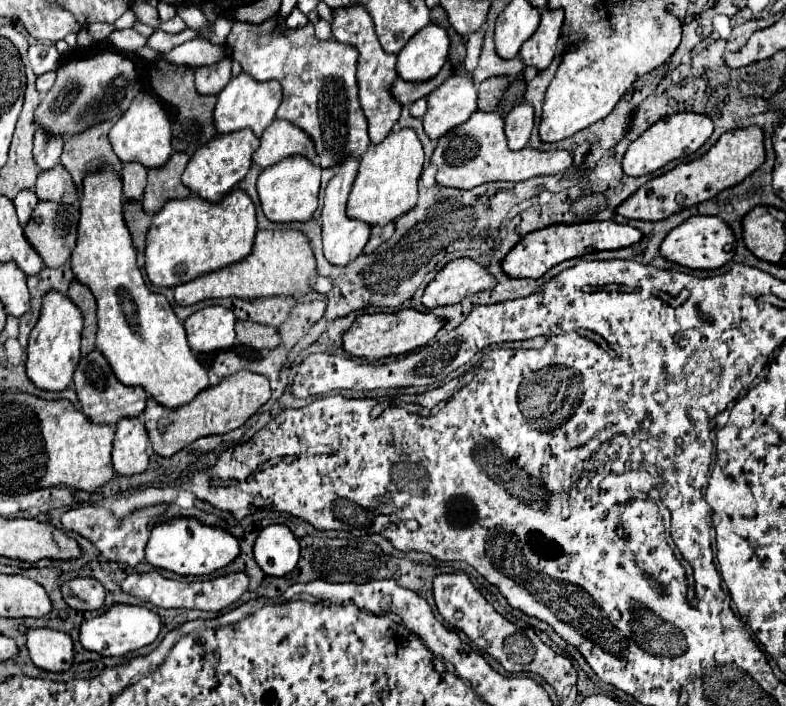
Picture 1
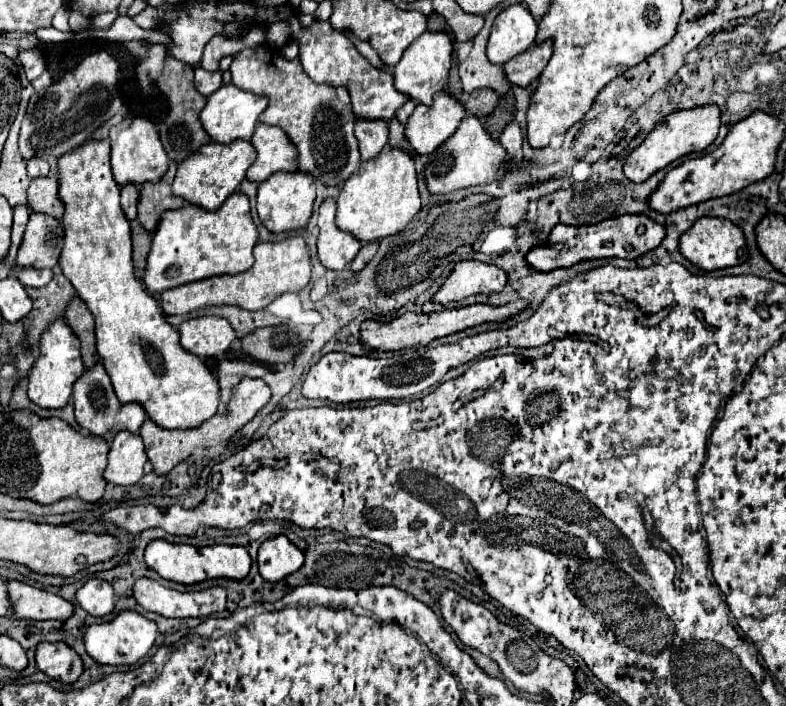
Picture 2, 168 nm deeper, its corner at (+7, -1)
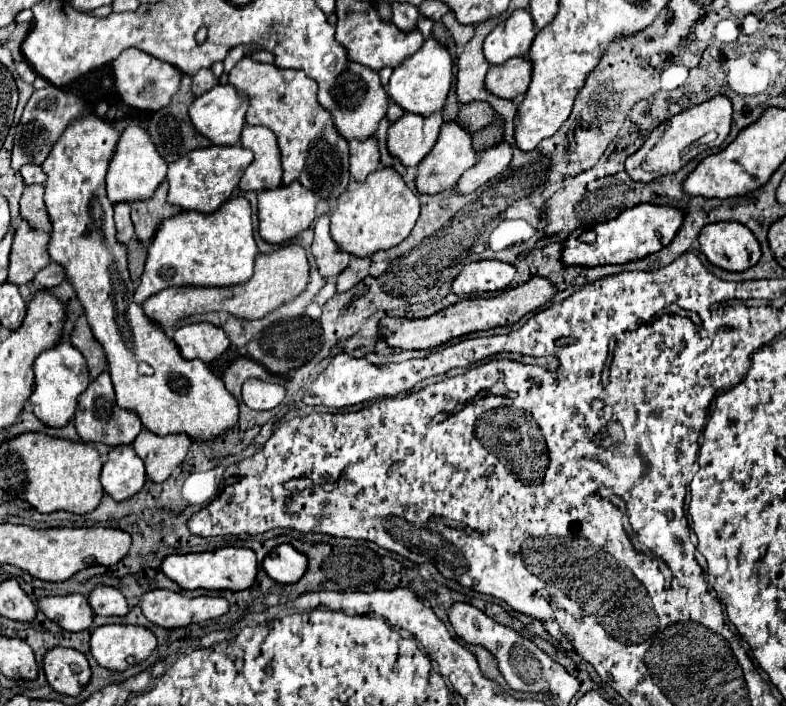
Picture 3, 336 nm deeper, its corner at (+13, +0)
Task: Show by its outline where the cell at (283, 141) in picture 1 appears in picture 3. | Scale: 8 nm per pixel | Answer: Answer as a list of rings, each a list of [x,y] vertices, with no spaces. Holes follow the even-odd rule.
[[[246,125],[240,145],[254,153],[254,161],[244,171],[240,187],[244,191],[264,191],[278,187],[282,183],[282,165],[274,133],[266,127]]]

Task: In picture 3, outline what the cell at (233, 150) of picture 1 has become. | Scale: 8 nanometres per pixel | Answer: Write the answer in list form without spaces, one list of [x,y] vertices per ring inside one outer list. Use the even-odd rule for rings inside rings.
[[[212,145],[206,149],[194,149],[194,153],[188,153],[168,165],[168,201],[186,211],[212,213],[230,199],[250,161],[252,153],[242,145]]]

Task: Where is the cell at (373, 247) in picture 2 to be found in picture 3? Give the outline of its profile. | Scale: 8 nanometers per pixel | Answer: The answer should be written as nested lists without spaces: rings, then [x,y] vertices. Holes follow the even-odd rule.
[[[352,257],[350,265],[338,275],[338,283],[336,283],[338,293],[348,291],[358,281],[362,281],[368,275],[368,267],[370,267],[370,257]]]

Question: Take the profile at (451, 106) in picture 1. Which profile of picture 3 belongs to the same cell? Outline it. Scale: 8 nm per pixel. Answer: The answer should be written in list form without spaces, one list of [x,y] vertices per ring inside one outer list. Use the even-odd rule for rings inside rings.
[[[404,113],[388,129],[388,151],[398,157],[406,167],[418,165],[436,145],[442,125],[442,113],[436,113],[434,117]]]

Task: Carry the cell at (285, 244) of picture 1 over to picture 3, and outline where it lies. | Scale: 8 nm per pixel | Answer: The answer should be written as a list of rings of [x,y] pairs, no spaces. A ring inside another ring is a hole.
[[[284,245],[272,253],[258,253],[254,275],[246,283],[230,285],[230,287],[168,287],[152,297],[148,297],[142,307],[144,313],[154,319],[160,327],[172,327],[178,319],[194,315],[194,313],[208,313],[208,311],[226,311],[234,317],[242,319],[260,319],[268,315],[272,309],[280,307],[282,303],[298,297],[308,283],[308,259],[306,251],[296,245]]]

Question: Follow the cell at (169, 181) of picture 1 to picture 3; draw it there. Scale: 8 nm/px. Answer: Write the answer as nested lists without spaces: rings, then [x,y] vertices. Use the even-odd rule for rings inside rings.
[[[164,181],[158,185],[154,197],[132,203],[132,223],[136,227],[136,237],[140,241],[150,241],[162,219],[174,217],[182,211],[180,207],[170,205],[166,201],[166,193],[168,193],[168,183]]]

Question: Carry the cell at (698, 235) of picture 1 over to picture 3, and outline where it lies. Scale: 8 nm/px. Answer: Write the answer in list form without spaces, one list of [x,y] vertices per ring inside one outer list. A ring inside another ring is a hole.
[[[708,223],[702,227],[698,243],[706,259],[726,271],[744,271],[760,259],[760,245],[742,223]]]

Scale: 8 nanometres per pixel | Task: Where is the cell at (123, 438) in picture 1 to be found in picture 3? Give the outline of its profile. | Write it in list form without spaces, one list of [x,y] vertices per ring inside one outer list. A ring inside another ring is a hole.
[[[132,445],[114,447],[108,453],[108,461],[102,467],[100,479],[104,491],[116,501],[128,499],[146,483],[144,461],[134,453]]]

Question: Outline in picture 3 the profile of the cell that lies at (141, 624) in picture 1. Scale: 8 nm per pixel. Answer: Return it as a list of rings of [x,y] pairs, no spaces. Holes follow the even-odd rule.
[[[102,625],[102,627],[96,627],[90,637],[92,657],[98,661],[100,667],[106,667],[110,671],[124,671],[132,663],[144,661],[154,647],[156,647],[154,633],[142,625]]]

